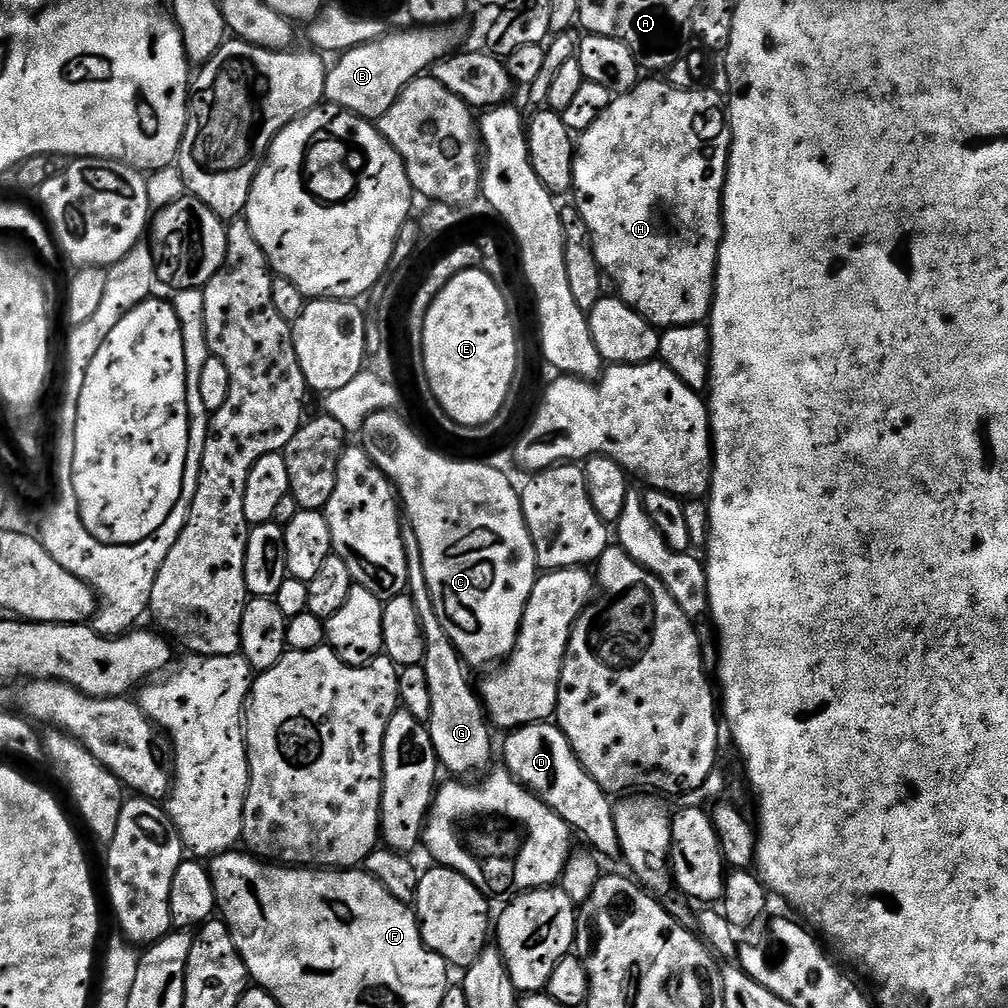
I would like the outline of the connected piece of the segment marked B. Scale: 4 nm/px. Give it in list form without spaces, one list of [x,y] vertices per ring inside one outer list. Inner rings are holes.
[[[453,22],[443,26],[416,26],[413,32],[392,32],[370,41],[368,44],[359,44],[356,48],[343,53],[336,65],[328,68],[328,77],[324,87],[324,100],[329,104],[334,104],[338,108],[345,108],[347,112],[353,112],[356,116],[361,116],[364,120],[379,122],[394,106],[394,102],[402,94],[402,90],[411,80],[419,80],[445,56],[451,56],[461,47],[460,44],[467,34],[468,28],[464,22]]]

